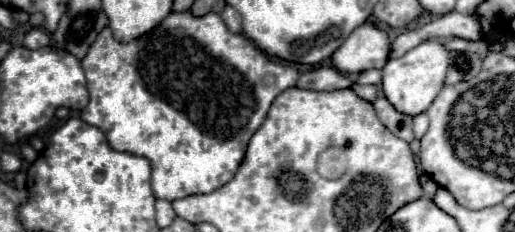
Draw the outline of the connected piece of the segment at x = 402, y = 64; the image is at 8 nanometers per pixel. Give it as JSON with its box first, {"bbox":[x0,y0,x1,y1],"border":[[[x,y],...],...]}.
{"bbox":[382,40,448,116],"border":[[[428,40],[406,52],[402,58],[388,60],[382,70],[382,92],[394,108],[406,116],[418,116],[428,110],[438,92],[444,86],[444,76],[448,70],[448,52],[442,44]]]}

